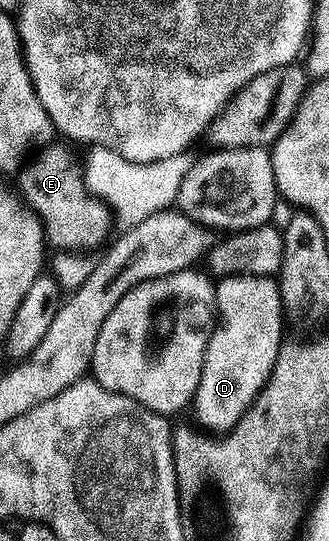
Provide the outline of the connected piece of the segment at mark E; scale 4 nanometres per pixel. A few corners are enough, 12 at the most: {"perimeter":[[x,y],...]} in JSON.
{"perimeter":[[66,143],[38,149],[18,195],[52,249],[87,252],[113,232]]}

